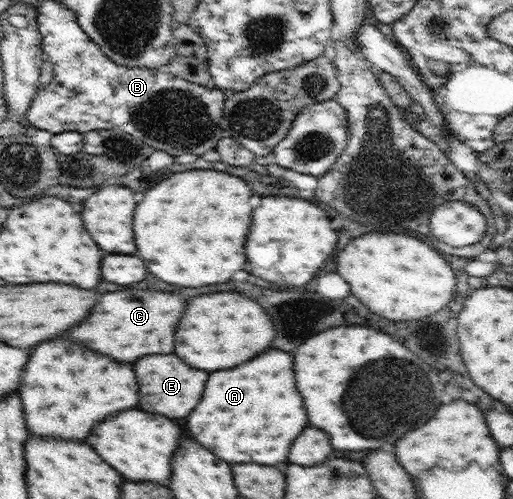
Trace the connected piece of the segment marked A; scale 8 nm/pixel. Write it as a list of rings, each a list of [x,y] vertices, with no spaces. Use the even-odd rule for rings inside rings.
[[[269,349],[235,369],[209,373],[203,397],[185,425],[191,437],[227,463],[277,465],[287,461],[293,439],[307,423],[303,399],[295,389],[293,357]]]

